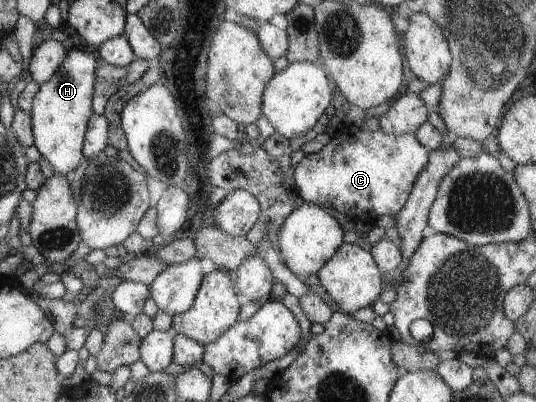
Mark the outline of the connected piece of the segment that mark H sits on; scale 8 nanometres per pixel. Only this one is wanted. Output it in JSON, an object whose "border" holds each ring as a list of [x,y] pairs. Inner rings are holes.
{"border":[[[69,49],[53,76],[39,85],[31,109],[34,143],[41,156],[52,165],[56,174],[68,176],[83,160],[83,143],[89,119],[92,117],[95,71],[98,61],[92,53]]]}

